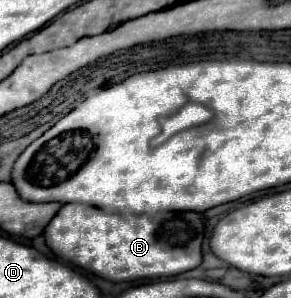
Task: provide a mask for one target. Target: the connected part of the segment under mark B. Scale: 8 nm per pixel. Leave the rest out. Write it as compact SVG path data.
M64 204L44 230L46 244L62 260L112 282L176 276L202 262L204 218L198 212L118 214L88 204Z

